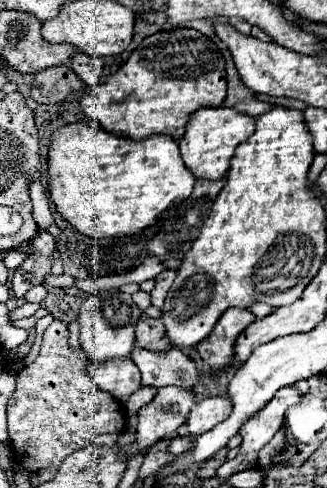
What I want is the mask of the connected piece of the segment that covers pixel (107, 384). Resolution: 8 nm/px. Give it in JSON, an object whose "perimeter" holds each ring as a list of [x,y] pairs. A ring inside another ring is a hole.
{"perimeter":[[[122,359],[108,361],[106,365],[88,363],[88,371],[90,371],[92,379],[120,403],[126,403],[130,399],[130,395],[142,387],[138,367],[134,365],[132,359],[130,361],[122,361]]]}

